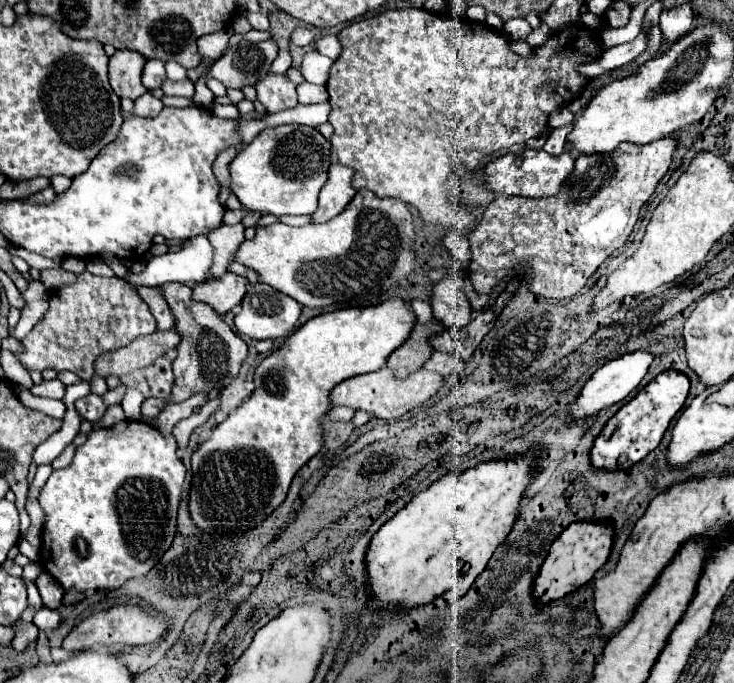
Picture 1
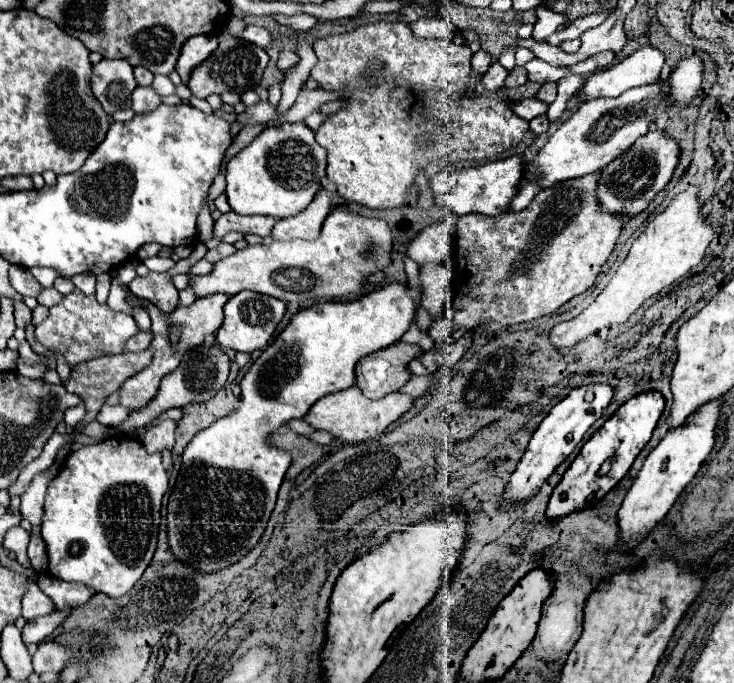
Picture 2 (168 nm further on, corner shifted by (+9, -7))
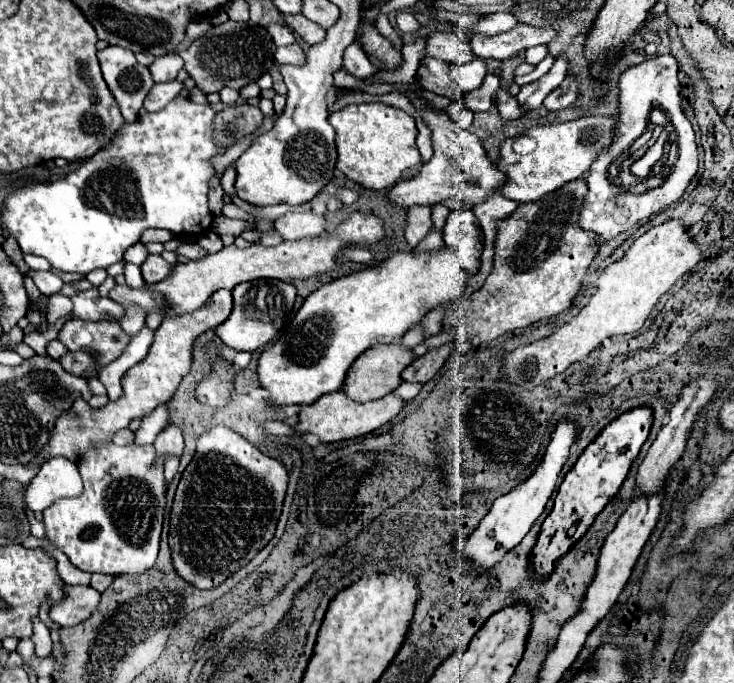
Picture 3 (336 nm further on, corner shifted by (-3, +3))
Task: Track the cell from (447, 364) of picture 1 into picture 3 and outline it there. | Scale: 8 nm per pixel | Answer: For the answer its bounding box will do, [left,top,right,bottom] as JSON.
[394,382,422,402]

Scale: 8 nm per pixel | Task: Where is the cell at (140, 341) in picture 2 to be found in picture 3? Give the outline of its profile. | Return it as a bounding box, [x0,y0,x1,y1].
[58,318,130,368]

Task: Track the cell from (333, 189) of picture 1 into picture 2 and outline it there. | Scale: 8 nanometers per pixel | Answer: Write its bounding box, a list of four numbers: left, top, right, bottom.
[272,188,334,240]

